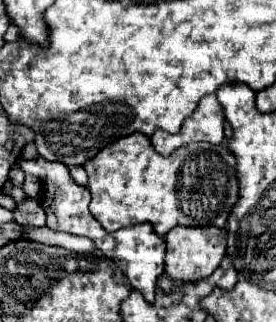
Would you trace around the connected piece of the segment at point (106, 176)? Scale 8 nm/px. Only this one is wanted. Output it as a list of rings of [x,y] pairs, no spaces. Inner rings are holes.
[[[133,133],[107,145],[87,161],[85,171],[93,197],[89,209],[107,231],[129,227],[129,219],[133,223],[151,223],[159,237],[175,225],[225,227],[239,193],[235,157],[225,145],[189,143],[163,157],[155,153],[149,137],[143,133]]]

